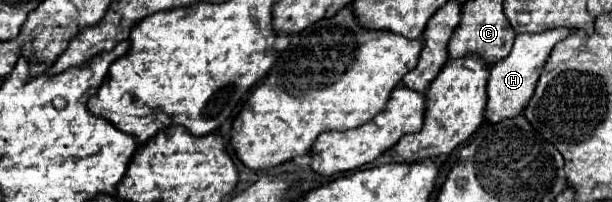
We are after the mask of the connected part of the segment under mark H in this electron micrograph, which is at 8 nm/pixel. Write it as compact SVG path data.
M549 28L549 30L543 30L539 34L519 34L515 38L515 44L509 52L507 58L495 62L491 66L491 76L489 76L489 84L487 84L487 96L489 96L489 102L487 102L487 120L489 122L499 122L499 120L505 120L505 118L511 118L515 114L521 114L527 106L527 102L531 100L531 94L535 92L535 82L539 80L539 74L553 50L553 46L567 38L571 34L571 28Z

